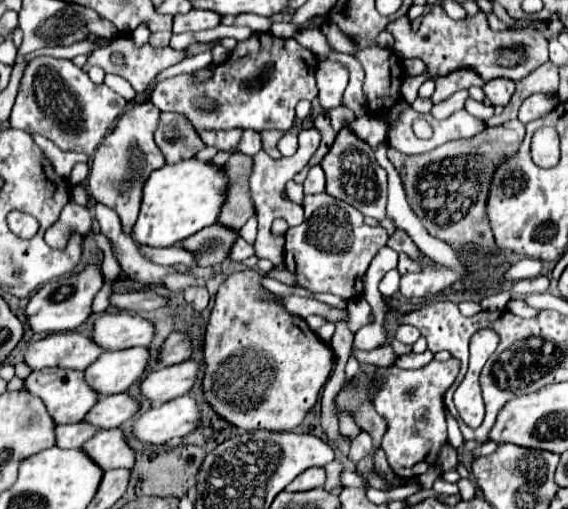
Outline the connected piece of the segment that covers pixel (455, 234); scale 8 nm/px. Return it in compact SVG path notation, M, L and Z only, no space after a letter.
M515 119L497 127L485 127L469 139L449 141L421 155L401 155L401 151L389 147L387 157L401 175L411 209L433 237L443 239L453 249L469 245L473 253L481 253L479 249L495 251L497 245L487 217L487 197L495 169L517 153L523 137L525 125Z

